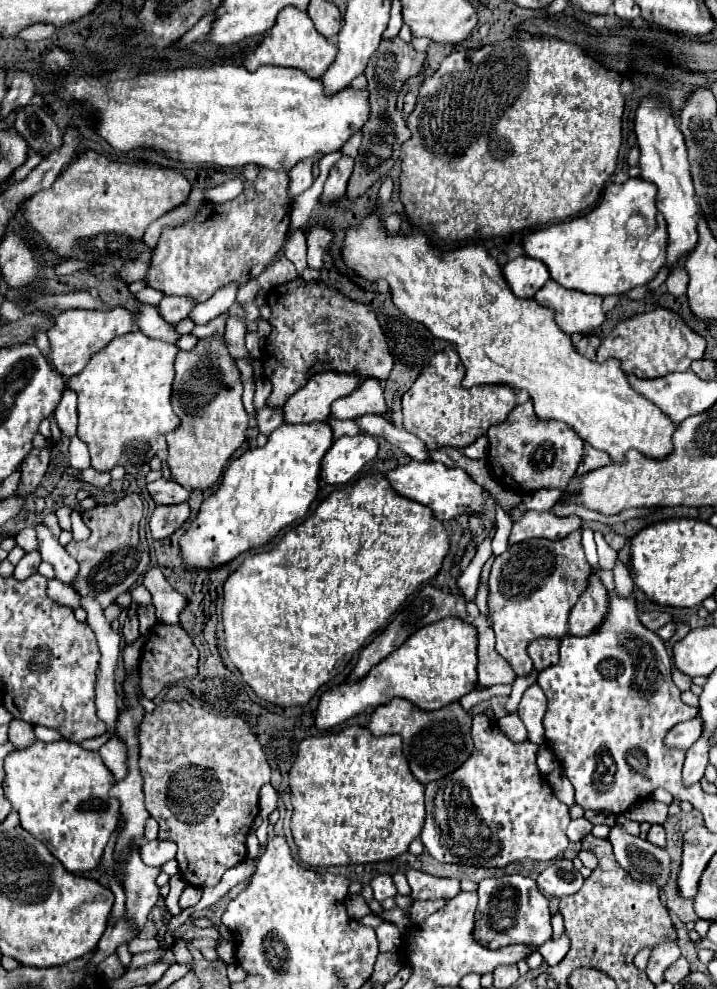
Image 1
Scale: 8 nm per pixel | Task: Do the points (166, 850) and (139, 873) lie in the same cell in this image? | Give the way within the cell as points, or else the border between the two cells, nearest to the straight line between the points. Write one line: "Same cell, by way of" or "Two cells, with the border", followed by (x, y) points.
Two cells, with the border (137, 849), (141, 860), (147, 866), (154, 867), (154, 869), (159, 869), (167, 862), (175, 860)

